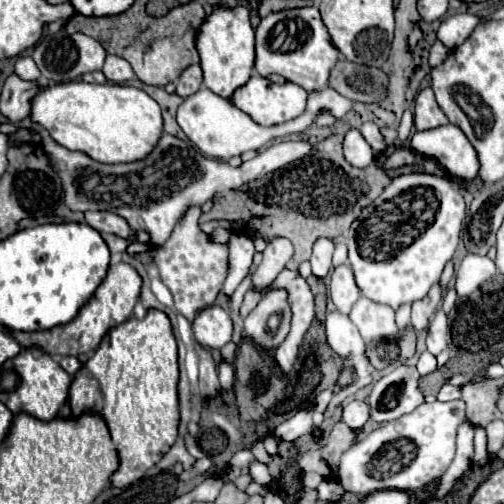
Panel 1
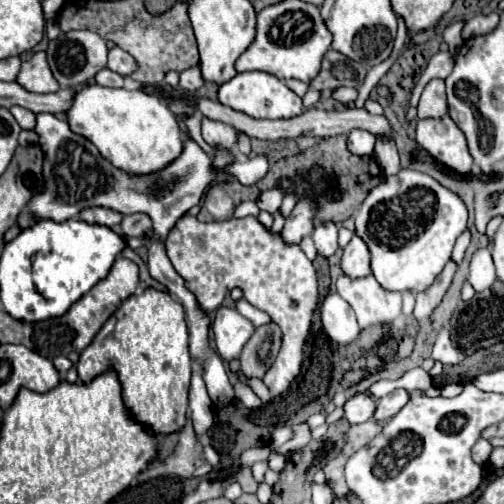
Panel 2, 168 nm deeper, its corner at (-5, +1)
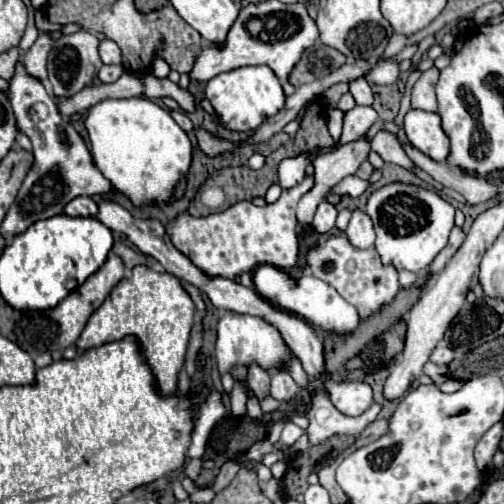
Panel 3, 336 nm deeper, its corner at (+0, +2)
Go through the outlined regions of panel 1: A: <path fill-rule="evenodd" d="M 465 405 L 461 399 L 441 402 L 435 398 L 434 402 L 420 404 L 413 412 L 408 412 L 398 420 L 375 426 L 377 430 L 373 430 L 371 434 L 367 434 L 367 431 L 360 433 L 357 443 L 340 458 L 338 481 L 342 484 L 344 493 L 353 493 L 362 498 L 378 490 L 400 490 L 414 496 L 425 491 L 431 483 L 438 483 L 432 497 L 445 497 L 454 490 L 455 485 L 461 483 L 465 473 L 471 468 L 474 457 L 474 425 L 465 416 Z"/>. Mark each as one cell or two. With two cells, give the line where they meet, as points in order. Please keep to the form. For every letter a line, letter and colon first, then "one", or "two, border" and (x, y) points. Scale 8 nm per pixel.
A: two, border (467, 421), (463, 422), (457, 429), (455, 455), (438, 482)

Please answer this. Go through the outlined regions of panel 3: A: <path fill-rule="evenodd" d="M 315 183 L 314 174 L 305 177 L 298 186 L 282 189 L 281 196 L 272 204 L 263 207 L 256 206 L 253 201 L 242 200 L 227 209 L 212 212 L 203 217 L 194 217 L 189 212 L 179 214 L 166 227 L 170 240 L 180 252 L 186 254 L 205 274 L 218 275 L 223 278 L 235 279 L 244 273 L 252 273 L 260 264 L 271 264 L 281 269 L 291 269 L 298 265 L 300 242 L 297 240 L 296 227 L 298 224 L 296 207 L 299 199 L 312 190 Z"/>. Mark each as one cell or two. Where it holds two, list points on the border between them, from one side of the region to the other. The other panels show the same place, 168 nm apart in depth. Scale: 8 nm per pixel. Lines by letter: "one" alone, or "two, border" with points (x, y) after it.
A: one

